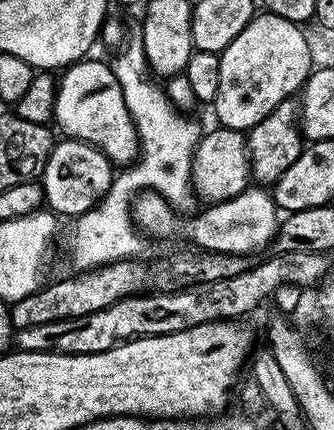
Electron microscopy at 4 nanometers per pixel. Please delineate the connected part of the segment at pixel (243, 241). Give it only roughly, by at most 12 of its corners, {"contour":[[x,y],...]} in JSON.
{"contour":[[248,186],[183,227],[204,252],[250,256],[278,236],[272,194]]}

